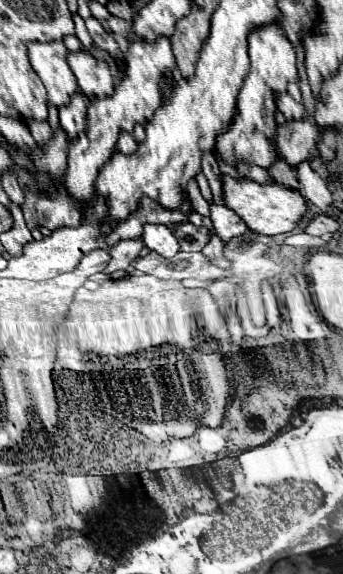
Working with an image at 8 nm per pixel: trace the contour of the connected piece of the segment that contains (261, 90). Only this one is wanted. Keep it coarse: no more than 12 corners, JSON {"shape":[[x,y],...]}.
{"shape":[[279,23],[249,35],[237,121],[215,151],[269,167],[273,95],[297,81],[295,45]]}

